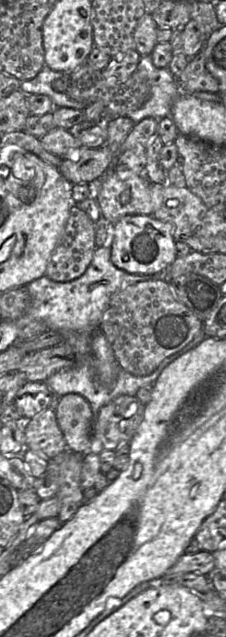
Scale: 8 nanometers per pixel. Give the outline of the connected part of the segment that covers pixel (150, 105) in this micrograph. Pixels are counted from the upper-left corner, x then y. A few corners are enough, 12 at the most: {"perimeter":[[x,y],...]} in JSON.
{"perimeter":[[141,56],[136,72],[151,86],[149,99],[129,118],[170,117],[182,94],[169,68]]}

